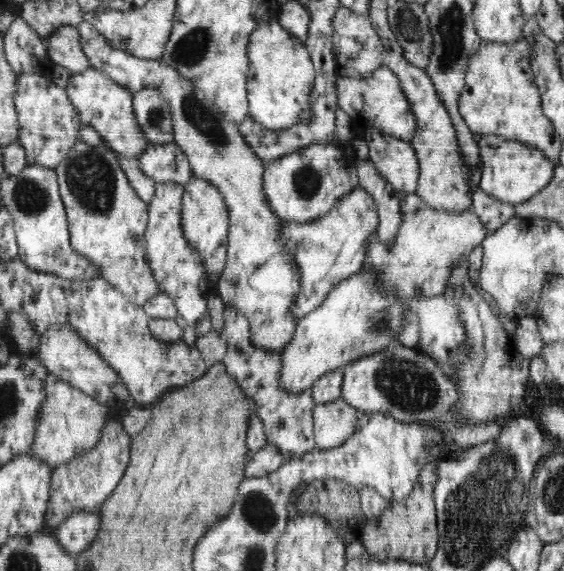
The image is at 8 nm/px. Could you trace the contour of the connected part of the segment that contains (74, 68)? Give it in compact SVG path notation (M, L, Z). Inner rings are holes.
M63 25L55 30L45 42L47 56L69 74L79 74L90 69L90 63L81 48L80 34L76 27Z

